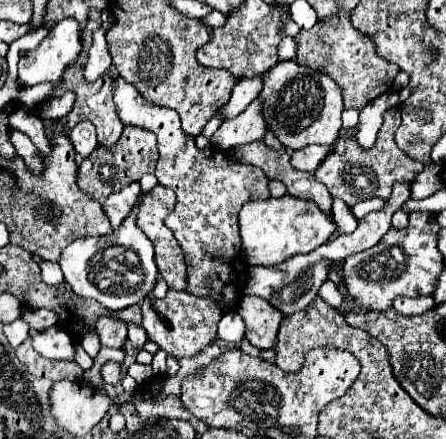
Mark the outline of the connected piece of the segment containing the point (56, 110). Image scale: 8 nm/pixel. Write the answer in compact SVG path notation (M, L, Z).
M66 92L64 96L60 96L52 104L48 104L48 108L42 108L40 110L40 118L62 118L62 116L68 114L72 104L74 104L74 94Z

